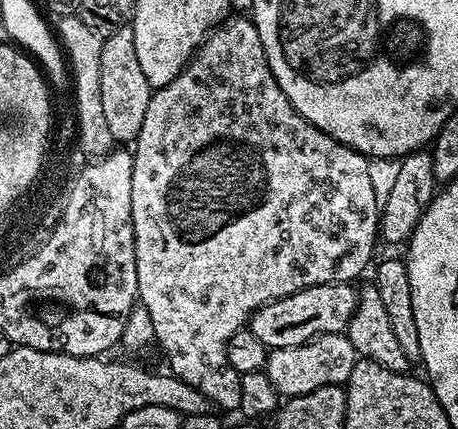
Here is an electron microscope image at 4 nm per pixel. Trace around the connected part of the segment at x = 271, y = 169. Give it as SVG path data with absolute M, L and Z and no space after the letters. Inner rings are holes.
M231 16L222 26L216 26L187 63L187 69L179 73L172 82L158 87L152 93L145 120L141 124L141 132L133 143L131 215L137 256L138 301L149 308L155 342L163 345L163 354L171 365L168 366L170 373L185 380L189 388L197 388L197 392L207 397L208 403L215 405L216 402L220 411L238 411L241 404L240 374L227 359L227 343L231 341L231 337L248 325L256 310L260 310L274 298L284 298L310 286L330 282L354 283L355 277L367 265L372 265L371 253L374 252L375 242L379 238L380 211L377 196L373 196L373 184L369 180L367 155L360 154L359 151L341 144L333 136L321 132L316 126L309 124L305 116L295 111L269 68L269 60L265 56L265 48L261 44L261 36L254 21L247 16Z

